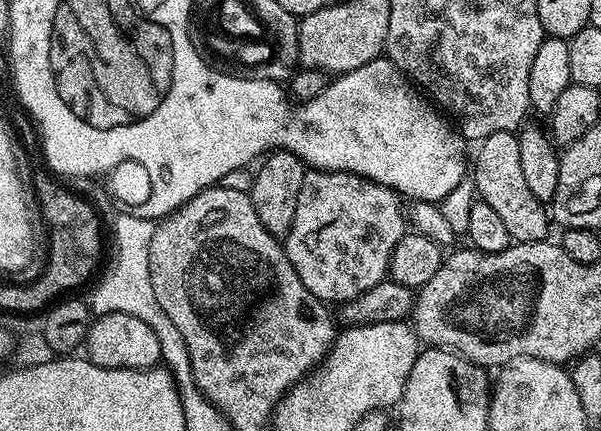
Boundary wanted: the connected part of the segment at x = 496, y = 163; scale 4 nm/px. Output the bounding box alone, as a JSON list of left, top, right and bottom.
[473,130,549,243]

